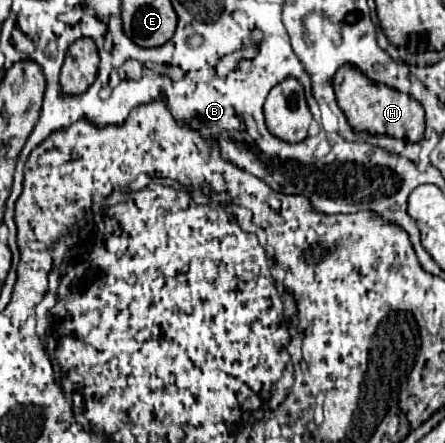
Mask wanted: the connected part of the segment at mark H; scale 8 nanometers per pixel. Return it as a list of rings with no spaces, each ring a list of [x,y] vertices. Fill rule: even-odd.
[[[344,65],[334,75],[334,91],[338,107],[344,111],[354,131],[370,135],[390,135],[394,139],[404,139],[410,143],[418,143],[424,139],[424,109],[412,97],[398,93],[382,83],[370,81],[366,75],[350,65]]]

